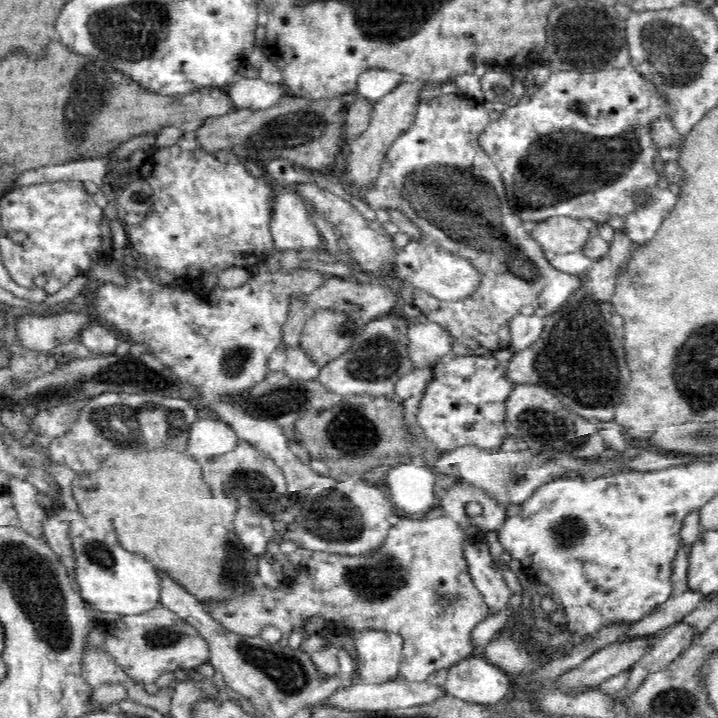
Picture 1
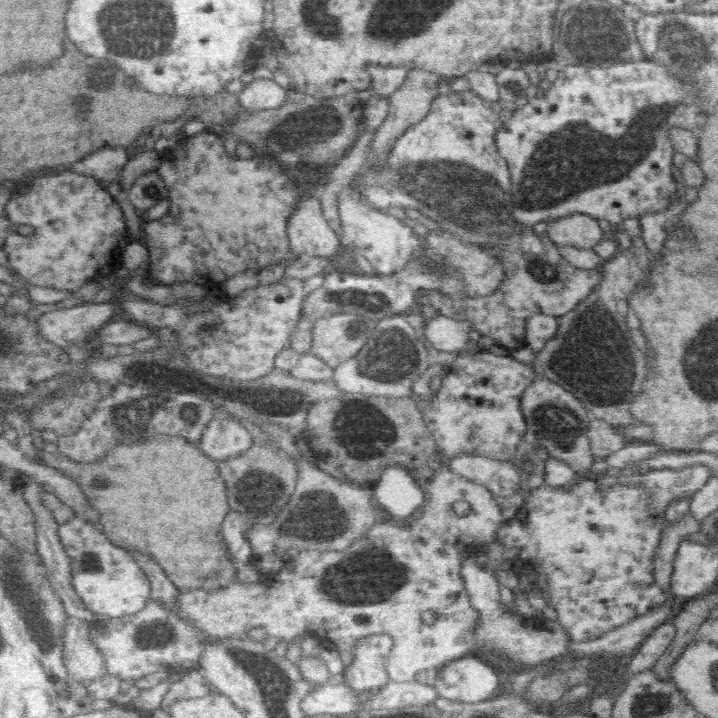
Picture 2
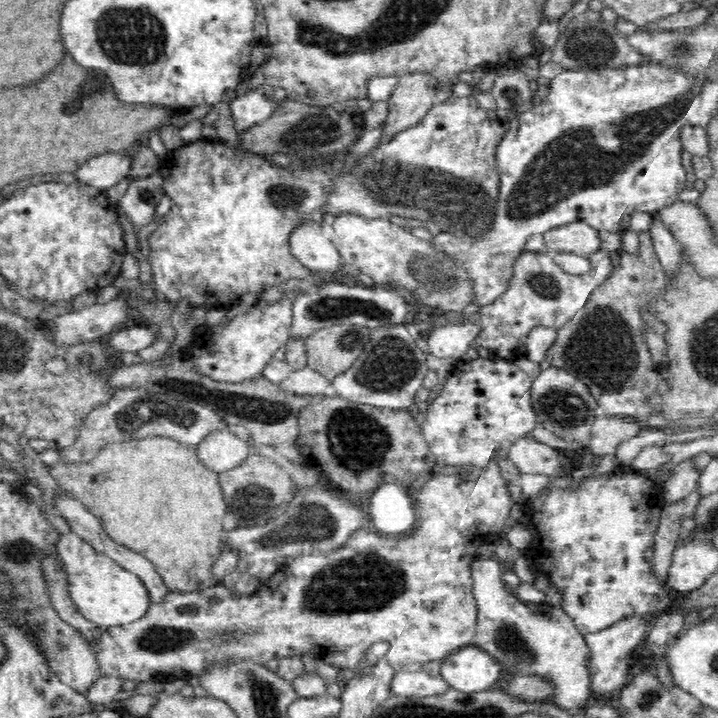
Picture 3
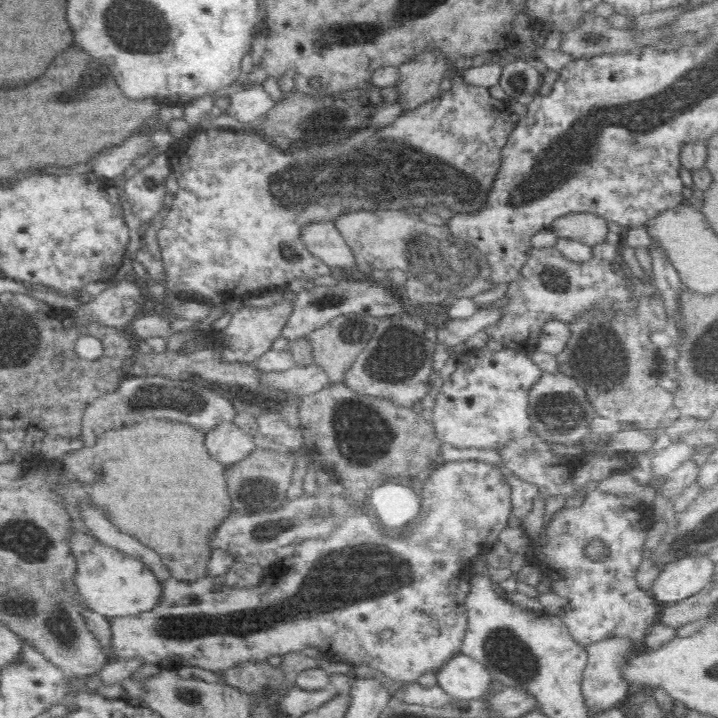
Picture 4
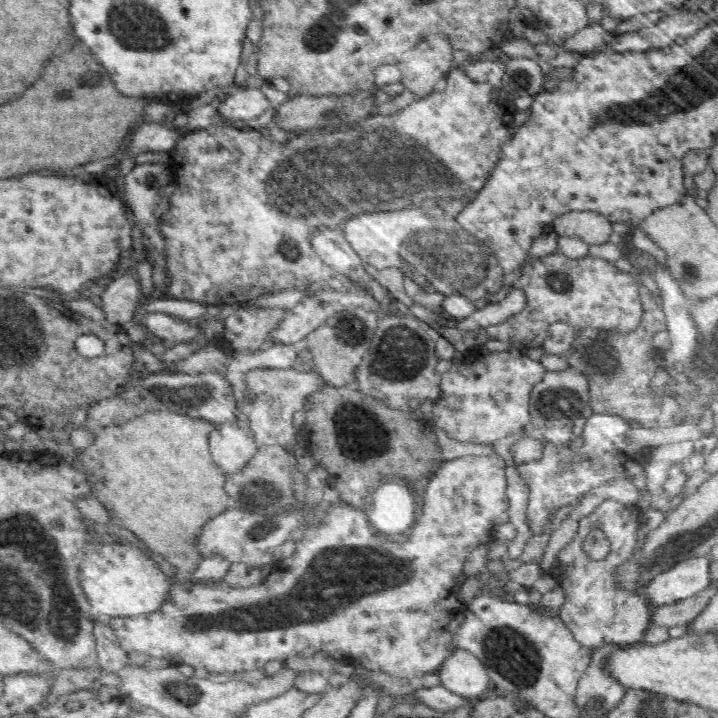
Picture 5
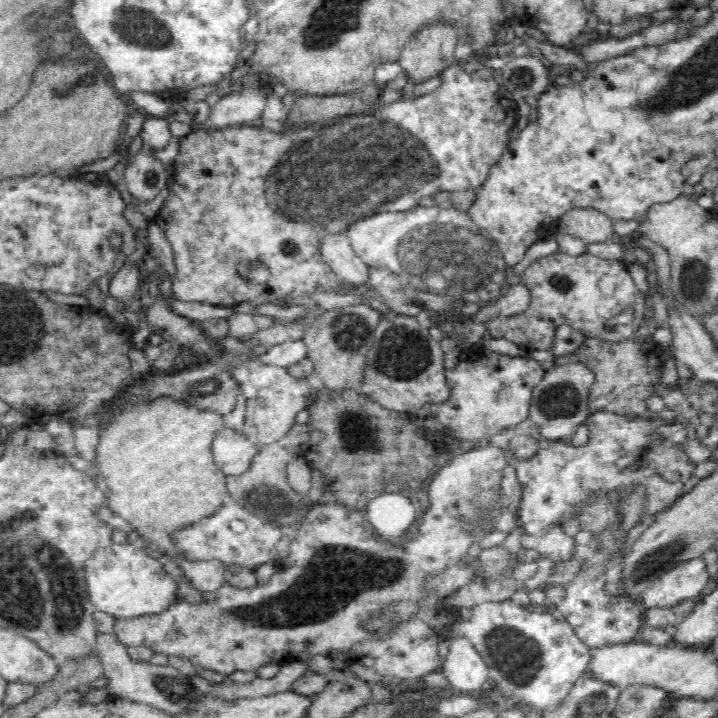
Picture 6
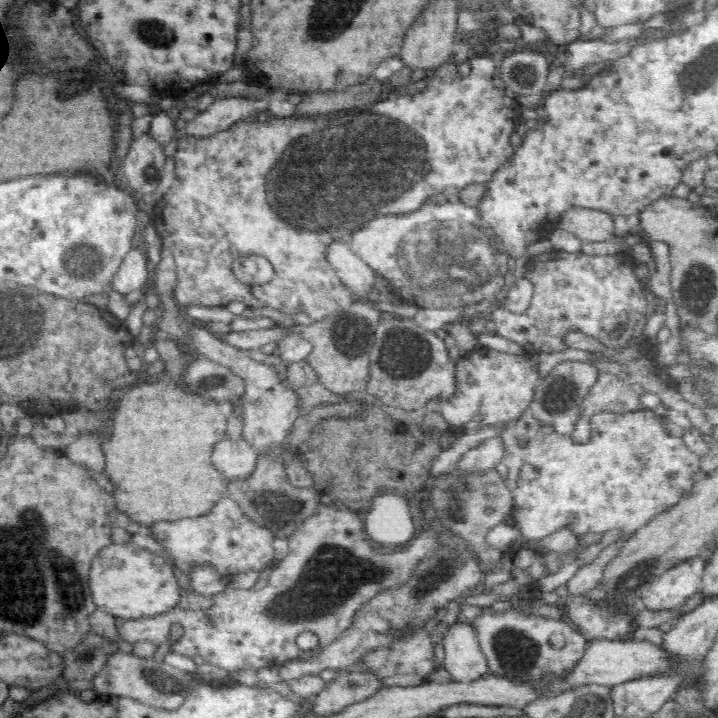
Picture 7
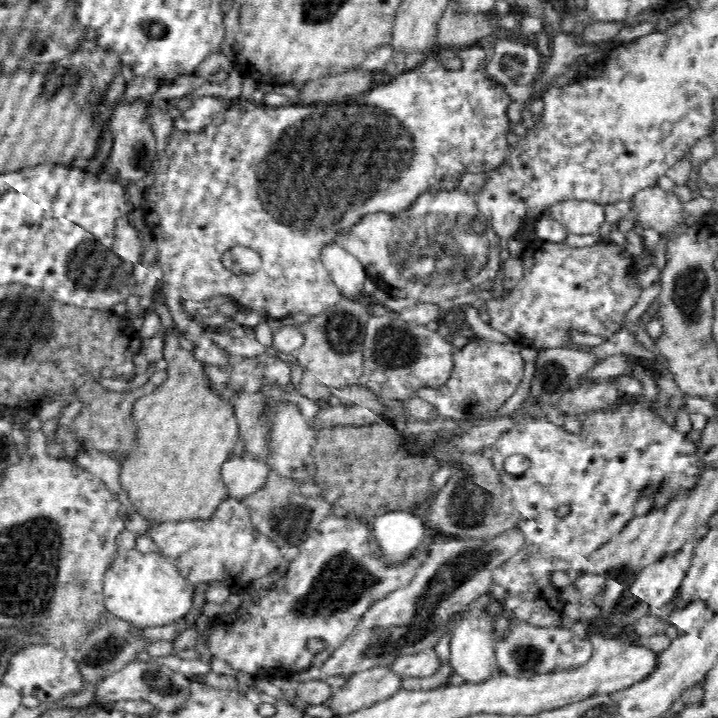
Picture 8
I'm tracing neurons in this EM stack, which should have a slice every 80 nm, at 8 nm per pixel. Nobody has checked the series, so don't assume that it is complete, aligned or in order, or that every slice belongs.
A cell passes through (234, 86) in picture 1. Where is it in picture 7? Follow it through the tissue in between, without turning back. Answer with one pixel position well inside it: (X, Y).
(226, 111)

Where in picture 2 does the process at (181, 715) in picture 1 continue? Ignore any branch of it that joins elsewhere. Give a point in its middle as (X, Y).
(193, 686)

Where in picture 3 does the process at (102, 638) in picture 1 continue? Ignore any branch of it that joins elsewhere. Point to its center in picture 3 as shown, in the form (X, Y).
(407, 591)

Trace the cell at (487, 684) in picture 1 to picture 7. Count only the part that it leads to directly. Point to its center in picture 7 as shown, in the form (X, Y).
(463, 658)

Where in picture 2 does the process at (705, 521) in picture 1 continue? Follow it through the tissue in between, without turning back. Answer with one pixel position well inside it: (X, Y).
(713, 496)

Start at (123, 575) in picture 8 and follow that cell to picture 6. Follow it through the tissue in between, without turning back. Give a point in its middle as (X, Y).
(121, 579)

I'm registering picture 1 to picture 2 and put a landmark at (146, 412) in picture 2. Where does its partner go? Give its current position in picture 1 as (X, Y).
(134, 414)

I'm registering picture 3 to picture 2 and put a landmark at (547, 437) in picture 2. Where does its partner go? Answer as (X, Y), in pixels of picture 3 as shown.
(552, 428)

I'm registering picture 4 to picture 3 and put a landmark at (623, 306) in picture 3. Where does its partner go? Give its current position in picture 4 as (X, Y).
(618, 315)

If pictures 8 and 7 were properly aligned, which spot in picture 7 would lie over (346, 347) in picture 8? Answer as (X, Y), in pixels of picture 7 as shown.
(356, 354)

